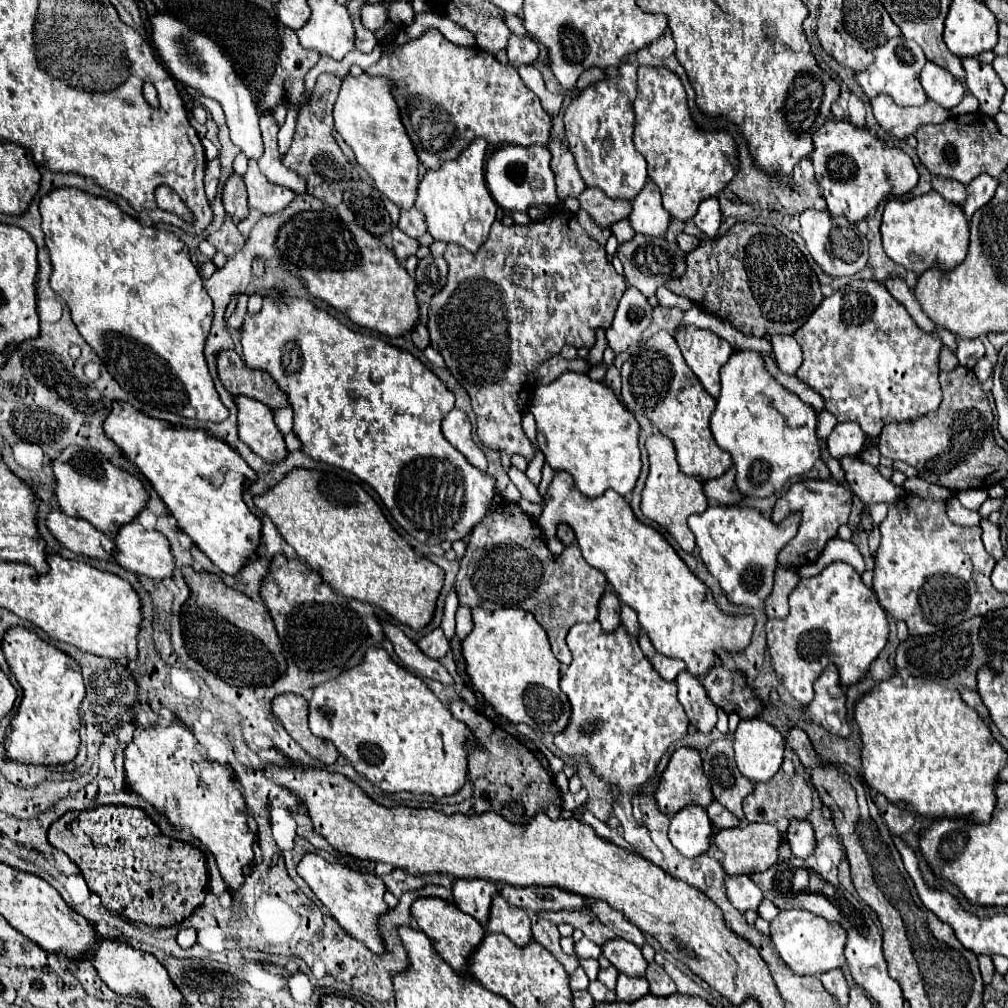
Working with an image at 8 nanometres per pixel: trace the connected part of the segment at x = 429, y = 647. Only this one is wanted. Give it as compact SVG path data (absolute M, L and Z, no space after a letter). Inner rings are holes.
M437 627L437 631L431 631L423 639L419 639L417 645L431 659L441 659L449 651L449 641L447 641L447 637L443 635L443 631L439 627Z

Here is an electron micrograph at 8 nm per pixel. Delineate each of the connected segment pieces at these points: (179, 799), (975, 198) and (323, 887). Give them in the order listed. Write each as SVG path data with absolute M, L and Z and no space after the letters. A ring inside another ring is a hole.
M179 721L169 727L137 725L133 741L125 749L125 773L131 791L165 815L173 829L187 831L215 855L221 877L231 891L245 883L245 869L253 861L255 843L247 823L247 805L229 769L213 761L185 725Z
M981 173L977 179L973 179L973 183L967 185L967 195L969 197L967 197L965 205L963 205L963 213L967 215L967 219L971 219L973 213L979 207L983 207L985 203L991 201L997 185L999 185L999 181L989 177L989 175L985 175L985 173Z
M315 853L303 855L303 859L297 865L297 873L305 879L305 883L311 887L311 891L319 897L319 901L327 907L329 915L337 919L337 923L357 941L367 945L373 953L383 953L383 939L377 931L377 917L379 913L385 913L389 907L383 901L385 885L381 883L381 877L371 873L357 873L345 865L327 863L323 857Z

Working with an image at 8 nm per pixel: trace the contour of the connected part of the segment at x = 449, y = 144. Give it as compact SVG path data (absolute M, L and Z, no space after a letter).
M427 31L421 39L409 41L393 55L375 63L369 75L385 75L397 87L393 95L401 109L403 125L413 141L419 161L427 169L441 167L441 161L457 159L477 137L483 137L491 145L547 145L551 137L551 117L543 109L539 97L521 81L519 73L511 65L501 65L495 55L477 47L461 47L445 39L439 31Z

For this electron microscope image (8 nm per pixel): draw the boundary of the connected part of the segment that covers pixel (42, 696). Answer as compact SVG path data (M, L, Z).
M15 627L3 637L3 653L23 689L17 715L5 737L7 755L21 765L63 765L79 751L79 715L77 709L85 697L85 685L77 661L53 645L41 641L33 631Z

